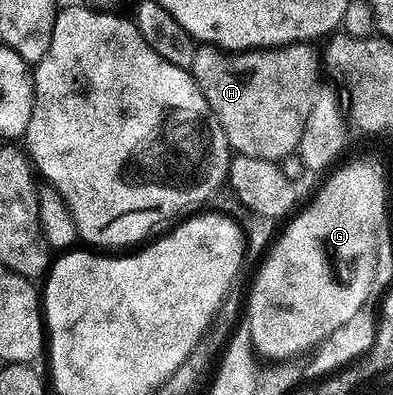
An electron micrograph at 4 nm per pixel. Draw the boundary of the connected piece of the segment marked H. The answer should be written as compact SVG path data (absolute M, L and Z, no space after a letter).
M293 42L291 46L231 52L199 45L189 71L220 128L224 128L235 155L277 163L297 151L316 95L314 77L318 66L320 70L320 58L314 55L314 48L304 42Z

